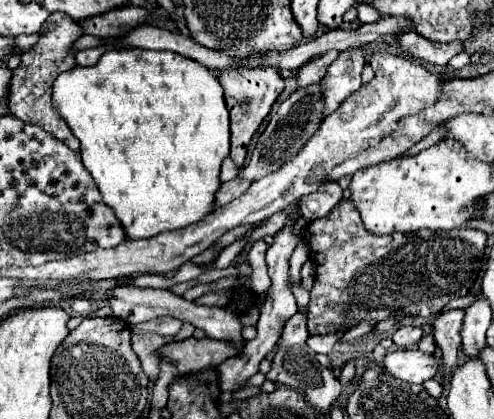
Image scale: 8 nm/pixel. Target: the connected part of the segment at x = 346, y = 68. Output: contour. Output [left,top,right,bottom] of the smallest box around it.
[320,48,366,118]

